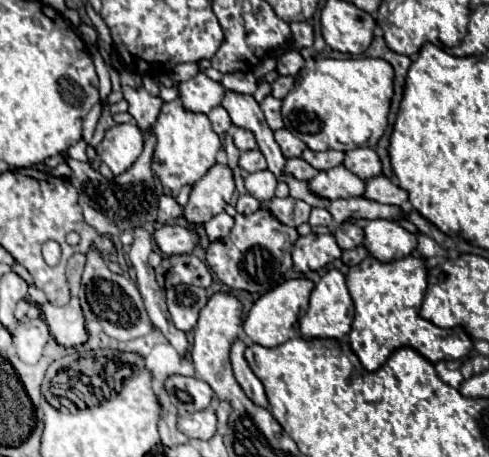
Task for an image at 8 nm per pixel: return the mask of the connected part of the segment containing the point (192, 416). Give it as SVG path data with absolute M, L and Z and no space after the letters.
M211 408L199 412L185 412L179 416L179 430L189 438L209 440L215 434L217 416Z

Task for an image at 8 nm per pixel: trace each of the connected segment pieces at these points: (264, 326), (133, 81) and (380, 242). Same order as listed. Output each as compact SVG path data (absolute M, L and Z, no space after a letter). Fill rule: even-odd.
M297 278L297 280L287 280L287 282L279 284L277 288L273 288L271 292L263 294L253 304L253 308L249 310L249 314L243 322L243 330L251 338L251 342L265 346L265 348L277 348L283 342L291 340L291 330L293 330L293 336L297 336L297 322L299 322L301 312L305 312L311 290L313 290L313 282L309 282L305 278Z
M121 72L121 88L125 100L129 102L129 114L137 120L137 126L143 132L149 132L155 126L163 100L149 96L137 72Z
M351 217L346 221L363 228L363 232L365 232L363 246L379 262L401 260L401 258L409 256L411 250L415 250L415 246L417 246L417 238L391 220L381 220L381 218L368 220ZM411 238L413 238L413 244L411 244Z

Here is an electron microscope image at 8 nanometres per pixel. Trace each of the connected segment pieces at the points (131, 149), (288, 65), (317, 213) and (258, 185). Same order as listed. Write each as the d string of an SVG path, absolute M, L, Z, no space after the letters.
M115 124L105 132L105 138L95 148L115 176L127 172L143 150L143 134L135 124Z
M287 50L277 58L275 72L279 76L297 76L299 70L303 68L303 64L305 64L305 60L297 50Z
M313 208L311 210L311 218L309 218L311 226L329 226L331 222L333 222L333 218L325 208Z
M269 170L253 172L253 174L249 174L245 178L247 194L251 194L253 198L257 198L259 202L271 200L273 194L275 194L275 186L277 186L277 178Z

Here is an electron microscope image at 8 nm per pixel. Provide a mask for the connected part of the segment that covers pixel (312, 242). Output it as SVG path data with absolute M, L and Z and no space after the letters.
M307 234L299 236L293 246L293 266L297 272L305 274L311 270L319 270L329 262L341 256L341 248L337 246L333 234Z

